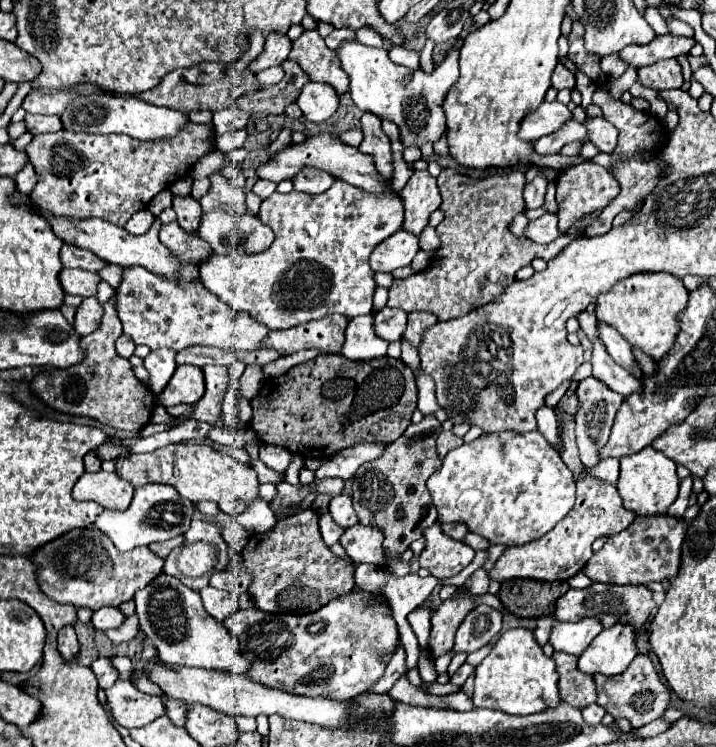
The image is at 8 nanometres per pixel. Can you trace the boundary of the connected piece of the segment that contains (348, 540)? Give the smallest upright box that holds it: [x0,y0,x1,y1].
[339,524,383,566]

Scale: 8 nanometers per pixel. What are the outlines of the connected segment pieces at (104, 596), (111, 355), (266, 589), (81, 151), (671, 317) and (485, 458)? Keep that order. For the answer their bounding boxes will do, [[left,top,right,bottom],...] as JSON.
[[31,526,165,610],[31,298,155,430],[229,510,355,614],[25,122,213,226],[595,272,687,360],[427,430,575,546]]

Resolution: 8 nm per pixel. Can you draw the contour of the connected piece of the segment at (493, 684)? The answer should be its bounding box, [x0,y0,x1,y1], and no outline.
[473,630,559,714]

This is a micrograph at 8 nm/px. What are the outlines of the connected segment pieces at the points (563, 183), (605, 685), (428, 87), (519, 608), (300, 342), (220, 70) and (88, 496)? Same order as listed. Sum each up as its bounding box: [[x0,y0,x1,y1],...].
[[557,162,619,234],[593,654,669,728],[337,42,459,148],[499,580,567,618],[265,314,347,354],[135,60,311,114],[73,470,133,510]]

